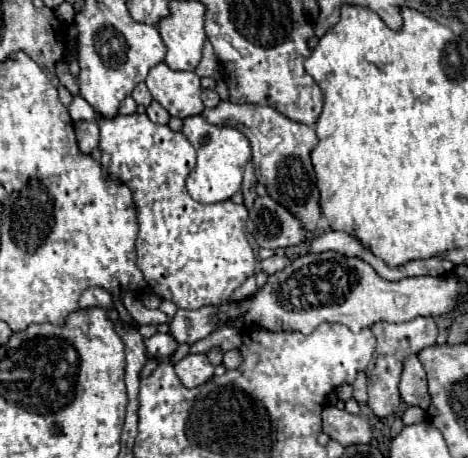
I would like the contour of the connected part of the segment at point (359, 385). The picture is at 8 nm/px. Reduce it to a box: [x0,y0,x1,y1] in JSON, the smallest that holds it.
[353,371,367,405]

